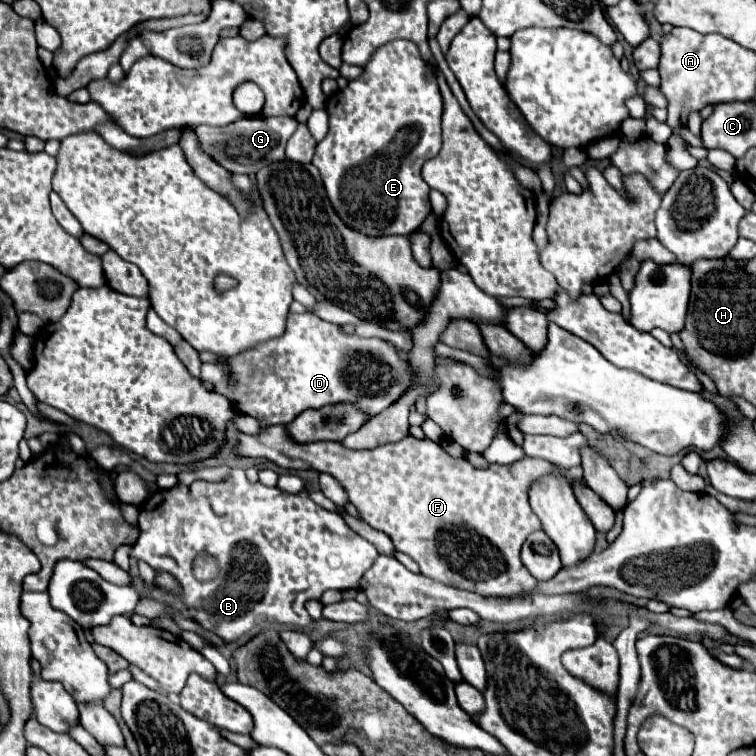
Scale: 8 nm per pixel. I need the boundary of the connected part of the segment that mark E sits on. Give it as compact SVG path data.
M396 39L376 49L368 65L364 65L364 73L326 99L326 111L330 129L316 145L312 163L318 167L326 193L340 219L352 229L368 235L410 235L416 231L432 213L428 199L430 187L422 179L420 169L424 161L438 155L442 147L442 97L434 69L420 57L416 45Z

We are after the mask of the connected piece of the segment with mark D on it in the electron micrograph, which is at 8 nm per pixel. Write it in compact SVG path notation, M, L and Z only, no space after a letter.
M288 313L284 335L258 343L234 357L218 355L214 363L202 363L202 381L210 381L216 393L222 393L234 407L234 411L258 419L262 427L288 425L306 409L320 409L324 405L348 403L362 411L368 419L376 417L392 403L396 403L412 385L414 373L410 361L400 357L398 351L382 339L364 339L344 333L340 325L322 321L312 313Z

